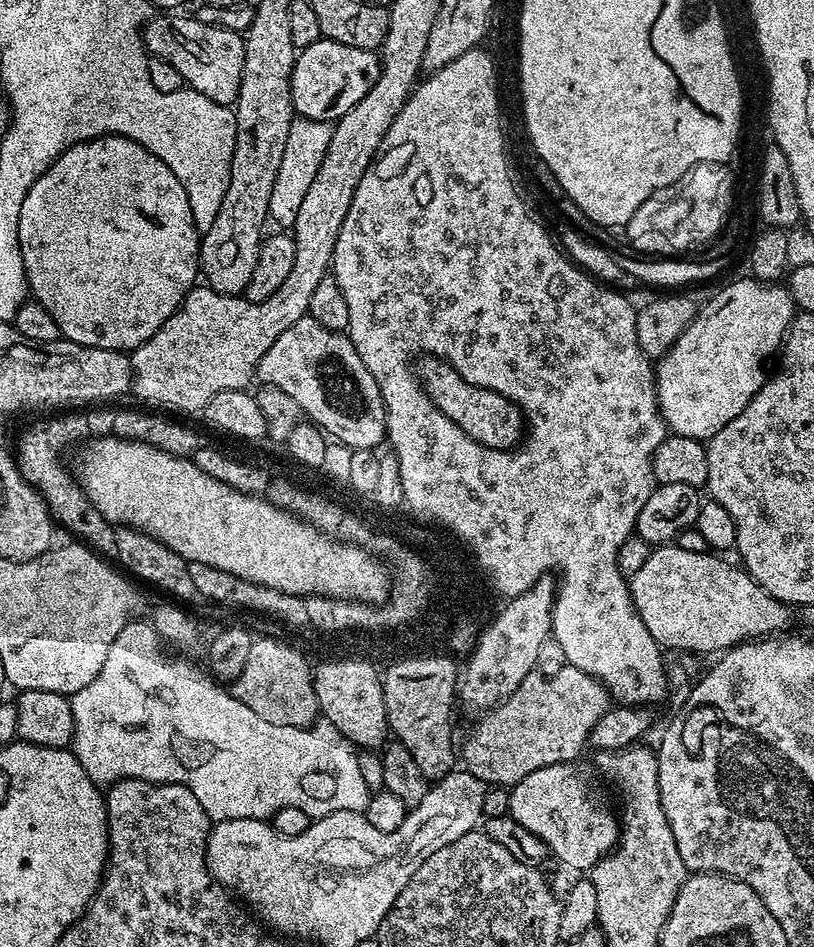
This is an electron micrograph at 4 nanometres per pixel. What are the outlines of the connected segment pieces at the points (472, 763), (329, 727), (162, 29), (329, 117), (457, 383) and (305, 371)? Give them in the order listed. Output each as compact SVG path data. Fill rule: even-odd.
M566 664L563 665L563 667L564 668L556 671L550 676L542 676L538 670L529 672L526 678L522 680L511 695L506 697L504 701L497 704L495 708L489 709L488 712L486 712L479 719L481 721L477 724L472 734L472 738L468 739L464 744L464 756L462 752L462 762L464 760L465 764L463 765L468 772L474 774L476 778L489 786L508 788L516 785L519 781L526 778L528 774L532 774L534 770L538 770L540 768L544 768L544 766L550 766L556 763L575 761L579 757L577 755L581 752L583 746L585 748L587 745L593 726L597 724L597 722L602 718L603 714L609 711L609 709L612 707L612 699L607 688L600 681L594 679L592 676L588 676L584 671L580 671L572 665Z
M147 619L129 620L114 638L114 646L110 646L110 654L94 682L70 697L76 723L70 751L97 786L111 786L117 780L182 784L202 802L202 810L212 822L267 821L286 806L298 806L313 818L332 812L364 811L370 793L358 770L358 755L333 724L315 722L306 728L295 728L266 722L227 687L214 682L203 667L171 660L160 643L162 637Z
M184 14L153 15L142 29L143 47L155 59L170 62L182 74L185 85L198 94L206 94L206 98L219 104L235 105L244 69L244 36L232 28L219 28L198 22L191 15L180 15Z
M321 39L310 46L299 49L296 65L292 71L292 106L297 117L306 120L335 122L346 110L358 106L374 82L380 77L380 58L373 49L346 46L342 42Z
M425 355L417 359L414 364L414 375L432 405L442 410L442 414L446 414L446 418L450 418L454 426L458 426L483 448L511 450L521 443L526 432L526 421L524 413L512 400L506 399L494 390L486 390L466 382L454 370L454 366L450 366L439 356Z
M306 315L294 322L294 326L278 334L274 346L266 350L260 365L256 367L256 376L264 384L272 384L290 394L290 398L298 402L301 413L333 441L341 440L348 448L372 448L375 444L385 443L384 403L378 390L378 382L374 382L374 374L366 370L366 362L358 358L358 350L354 350L352 340L344 332L326 330L326 326L314 322L312 316Z

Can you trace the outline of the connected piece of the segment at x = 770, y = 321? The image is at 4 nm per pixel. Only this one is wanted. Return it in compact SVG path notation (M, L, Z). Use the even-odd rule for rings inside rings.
M753 278L732 280L725 288L718 289L705 304L701 303L686 330L682 330L672 347L654 364L656 405L660 408L665 425L677 436L689 436L707 442L714 434L718 434L718 430L722 430L726 422L734 422L752 395L764 384L764 363L772 355L772 359L777 355L788 335L793 315L792 295L787 287Z

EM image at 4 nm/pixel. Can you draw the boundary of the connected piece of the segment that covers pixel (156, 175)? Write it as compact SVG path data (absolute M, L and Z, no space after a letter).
M99 136L93 140L87 140L81 144L72 144L65 150L55 162L32 183L30 190L24 196L22 202L22 218L18 218L18 238L20 239L20 249L22 250L22 262L24 263L24 273L28 275L28 286L31 295L34 297L35 303L43 306L50 314L50 318L54 318L54 322L58 322L60 327L60 335L63 339L73 340L82 346L94 346L95 348L115 348L117 350L135 350L140 344L145 344L153 334L161 328L166 322L166 318L170 318L180 309L184 303L184 295L194 287L198 280L200 272L200 238L201 229L194 222L194 214L190 214L190 198L186 198L186 190L182 190L182 182L178 182L178 178L174 178L174 174L170 174L170 166L166 166L166 162L162 162L154 154L150 154L150 150L146 150L138 142L134 142L125 136Z

